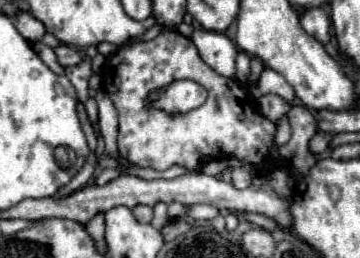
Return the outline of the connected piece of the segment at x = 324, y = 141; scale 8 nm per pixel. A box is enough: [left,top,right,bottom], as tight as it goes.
[309,134,331,156]

